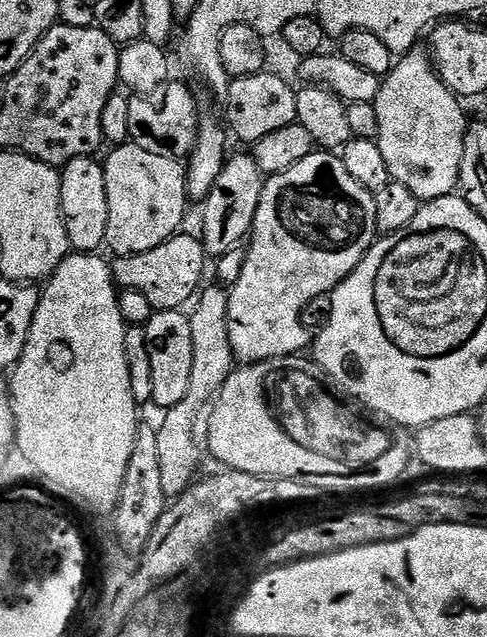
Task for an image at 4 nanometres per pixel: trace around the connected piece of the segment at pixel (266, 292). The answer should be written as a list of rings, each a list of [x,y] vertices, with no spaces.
[[[314,151],[294,163],[294,167],[271,174],[265,180],[262,199],[254,215],[242,275],[238,275],[238,283],[234,283],[228,293],[228,335],[233,358],[240,363],[255,363],[288,359],[291,353],[300,353],[303,349],[305,352],[310,345],[310,333],[308,337],[300,322],[300,312],[315,297],[331,294],[341,285],[368,254],[377,237],[374,194],[350,176],[335,152]]]

